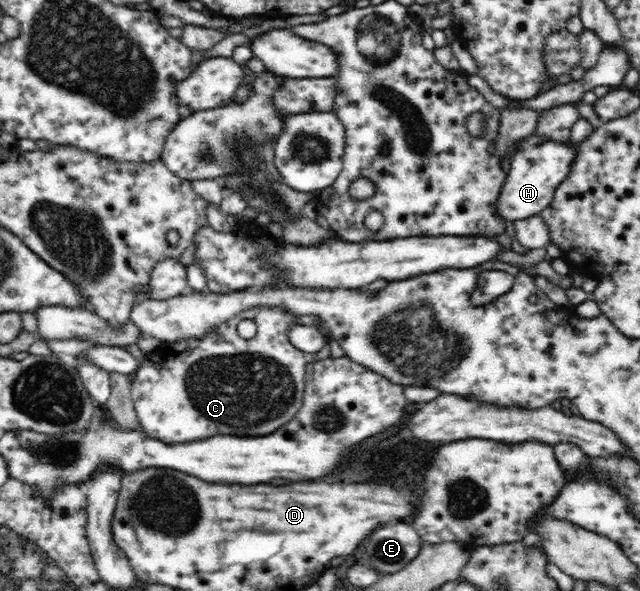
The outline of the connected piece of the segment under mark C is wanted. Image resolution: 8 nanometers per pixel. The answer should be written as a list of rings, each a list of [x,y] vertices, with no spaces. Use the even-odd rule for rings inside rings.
[[[254,307],[240,311],[200,338],[167,342],[145,354],[132,375],[131,383],[134,409],[141,430],[163,443],[189,443],[213,435],[259,437],[289,423],[289,419],[293,419],[293,415],[302,407],[308,363],[330,355],[329,347],[321,346],[317,353],[305,353],[295,348],[287,336],[293,321],[293,314],[285,308]],[[243,319],[251,319],[257,325],[256,334],[251,339],[241,338],[237,332],[237,324]]]

